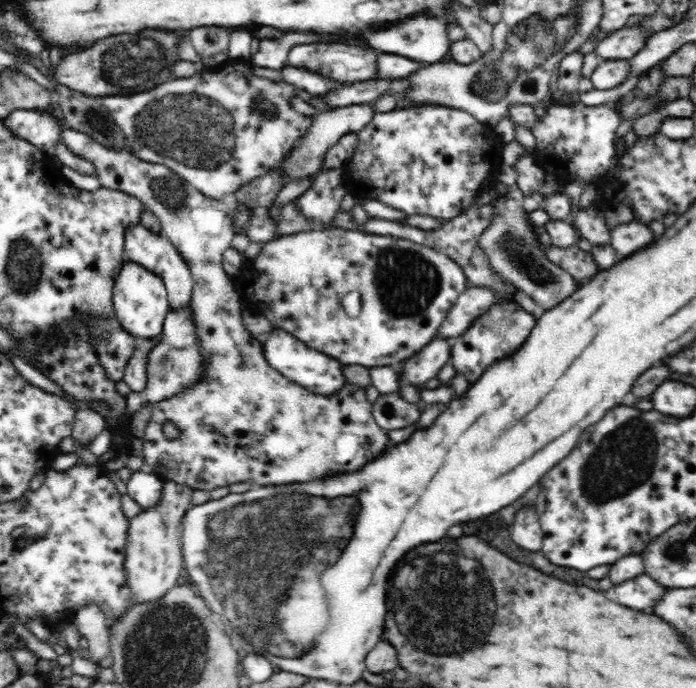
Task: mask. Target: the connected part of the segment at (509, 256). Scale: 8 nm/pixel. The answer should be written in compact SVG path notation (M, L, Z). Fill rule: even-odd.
M516 186L510 189L506 197L497 198L493 203L494 218L478 238L478 247L484 249L488 261L498 275L502 275L516 290L526 292L538 306L550 310L578 290L581 282L577 281L566 270L559 268L546 257L545 248L538 241L528 213L522 206L524 193Z

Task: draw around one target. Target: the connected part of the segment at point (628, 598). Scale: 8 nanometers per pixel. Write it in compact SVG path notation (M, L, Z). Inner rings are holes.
M646 574L614 586L616 602L628 608L634 608L634 610L644 610L644 608L654 606L662 598L664 592L666 588L662 588L658 582L654 582Z

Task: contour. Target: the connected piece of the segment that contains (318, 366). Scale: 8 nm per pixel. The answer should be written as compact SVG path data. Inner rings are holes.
M274 328L262 337L262 343L265 359L270 363L270 366L282 373L288 380L303 386L314 394L331 395L346 383L342 372L343 364L340 361L310 348L305 342L282 328Z

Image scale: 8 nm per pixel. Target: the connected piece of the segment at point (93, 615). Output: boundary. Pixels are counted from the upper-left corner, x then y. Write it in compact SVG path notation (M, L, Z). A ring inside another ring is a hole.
M88 604L78 608L72 623L78 627L80 635L88 641L89 660L98 663L102 658L110 655L110 623L98 606Z

